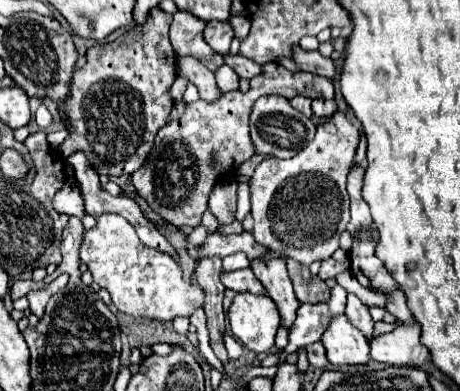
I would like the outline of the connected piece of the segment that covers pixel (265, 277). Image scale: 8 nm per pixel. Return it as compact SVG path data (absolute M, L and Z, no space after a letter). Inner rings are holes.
M273 258L267 264L253 260L251 268L255 272L255 278L263 284L265 294L277 304L279 314L281 314L281 324L285 328L291 328L295 322L295 312L299 308L299 302L295 298L291 280L287 276L285 260L283 258Z

